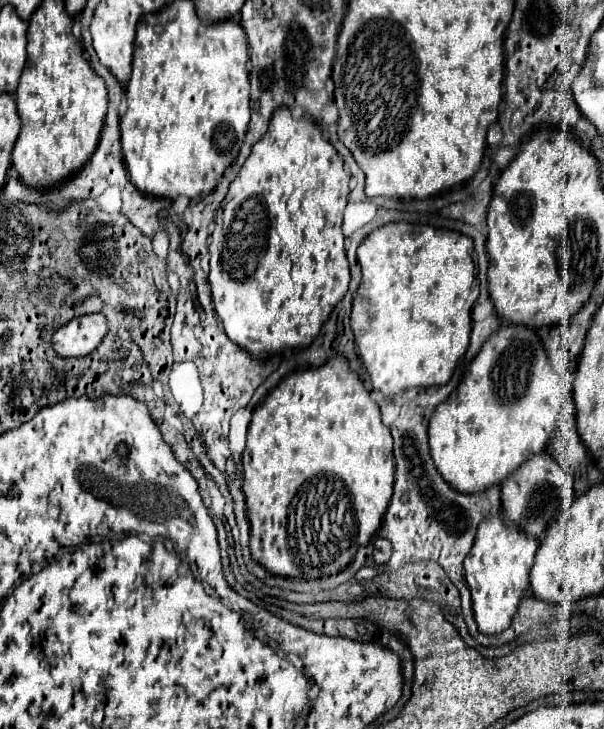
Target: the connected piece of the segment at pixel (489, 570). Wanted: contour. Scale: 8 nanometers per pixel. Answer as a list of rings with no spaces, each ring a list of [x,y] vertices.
[[[495,514],[481,522],[473,548],[465,558],[465,582],[471,590],[473,618],[479,632],[487,636],[503,632],[513,622],[517,606],[529,590],[529,572],[537,552],[535,538],[517,532],[517,528],[507,528],[501,520],[501,514]]]

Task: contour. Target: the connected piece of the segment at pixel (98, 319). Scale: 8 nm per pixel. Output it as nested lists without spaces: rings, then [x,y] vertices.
[[[83,314],[61,326],[53,338],[51,346],[57,356],[81,358],[91,354],[107,334],[107,318],[103,314]]]

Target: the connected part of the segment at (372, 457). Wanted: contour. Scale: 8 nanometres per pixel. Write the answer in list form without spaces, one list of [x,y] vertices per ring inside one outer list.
[[[331,358],[325,362],[321,368],[311,368],[305,372],[295,372],[289,374],[285,380],[279,382],[275,390],[269,392],[269,396],[261,402],[261,406],[253,412],[253,420],[249,424],[247,432],[247,456],[251,470],[247,472],[249,476],[243,478],[243,494],[245,494],[245,506],[247,506],[247,520],[251,526],[251,538],[249,538],[249,550],[251,558],[265,566],[273,576],[283,576],[283,578],[305,578],[305,580],[315,580],[323,576],[331,576],[347,568],[357,550],[361,546],[367,546],[373,540],[373,534],[383,522],[385,510],[389,506],[389,498],[393,494],[393,474],[395,474],[395,464],[393,464],[393,454],[391,454],[393,438],[389,428],[381,422],[381,412],[379,406],[371,400],[369,392],[361,384],[359,376],[349,370],[349,364],[345,358]]]

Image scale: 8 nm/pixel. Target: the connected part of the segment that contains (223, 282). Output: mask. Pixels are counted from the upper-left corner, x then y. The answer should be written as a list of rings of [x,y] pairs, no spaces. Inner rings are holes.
[[[277,108],[273,118],[271,118],[267,134],[261,138],[261,142],[257,142],[253,146],[253,152],[247,158],[247,162],[243,164],[239,176],[231,182],[229,192],[227,192],[225,200],[221,202],[217,214],[215,214],[215,230],[211,234],[211,242],[209,242],[209,254],[211,254],[209,284],[211,284],[211,298],[213,298],[215,312],[221,320],[221,324],[223,324],[223,330],[229,336],[229,340],[235,342],[239,348],[247,350],[251,354],[251,358],[265,360],[265,358],[271,358],[273,354],[287,350],[287,348],[307,348],[315,340],[315,336],[319,334],[323,322],[329,318],[335,304],[347,292],[349,262],[347,262],[347,256],[345,256],[343,230],[341,230],[347,196],[349,196],[349,174],[345,172],[343,158],[331,146],[331,142],[323,136],[321,128],[317,124],[313,124],[311,120],[295,118],[287,108]]]

